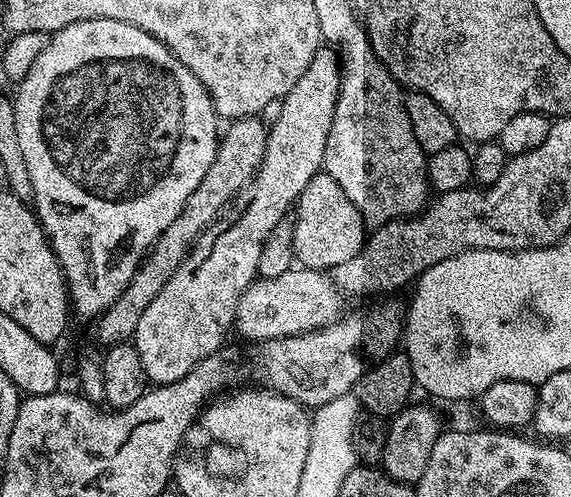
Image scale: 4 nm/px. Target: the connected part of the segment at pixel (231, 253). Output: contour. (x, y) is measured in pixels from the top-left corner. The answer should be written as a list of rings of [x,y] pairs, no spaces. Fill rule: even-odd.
[[[330,46],[320,47],[317,54],[313,54],[313,62],[305,66],[305,74],[297,78],[293,90],[285,94],[281,100],[281,114],[270,121],[267,130],[267,145],[265,158],[261,158],[261,166],[255,171],[251,183],[235,197],[232,216],[224,215],[215,221],[199,235],[191,253],[177,266],[173,278],[165,282],[161,294],[149,302],[145,314],[141,314],[141,322],[137,322],[137,330],[133,343],[137,354],[141,354],[141,366],[145,366],[145,374],[152,385],[158,386],[177,382],[197,366],[205,357],[212,356],[228,343],[227,331],[232,331],[236,315],[239,311],[241,294],[259,276],[259,259],[261,250],[265,246],[265,238],[294,209],[301,190],[323,166],[325,158],[325,142],[329,142],[329,126],[333,126],[333,114],[337,110],[339,97],[339,77],[341,75],[341,61],[336,49]]]

